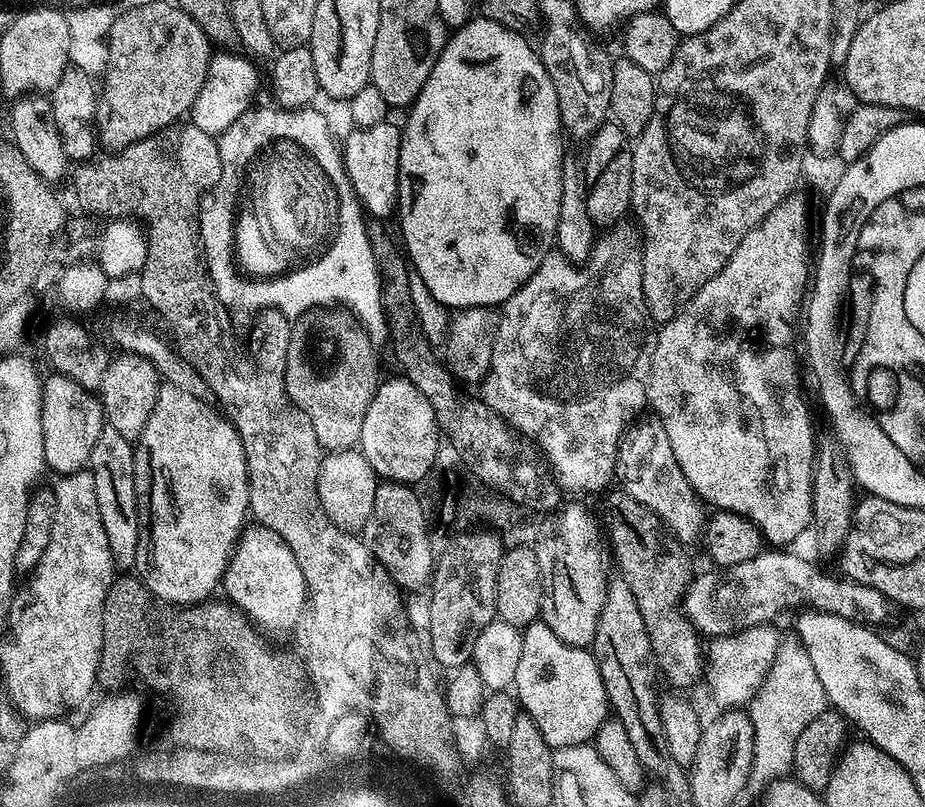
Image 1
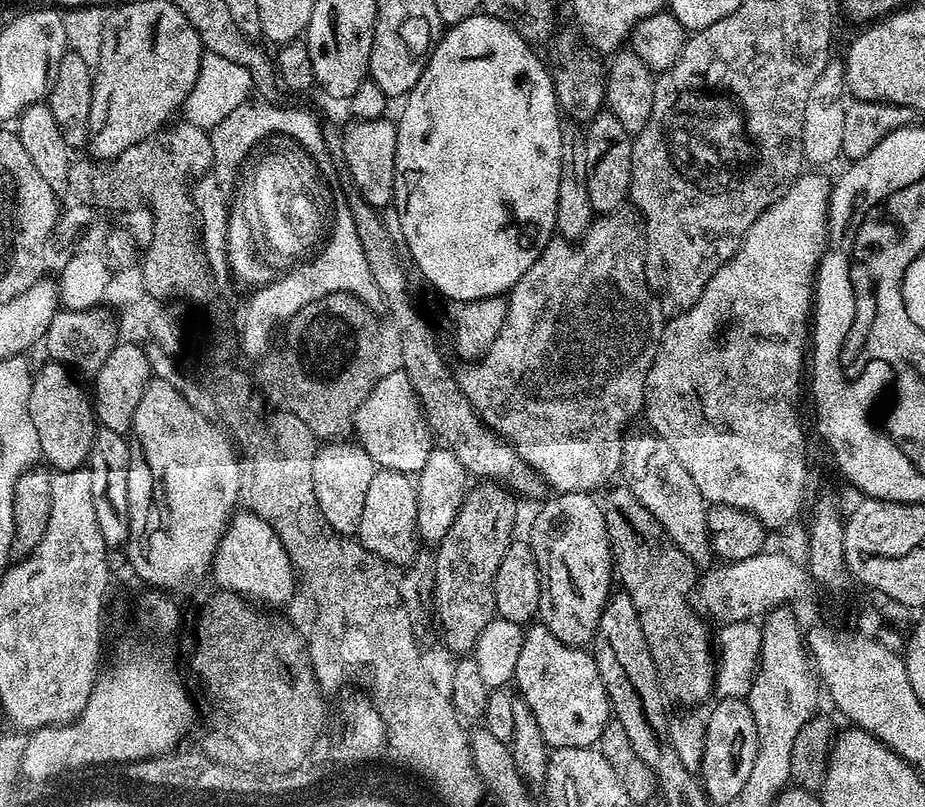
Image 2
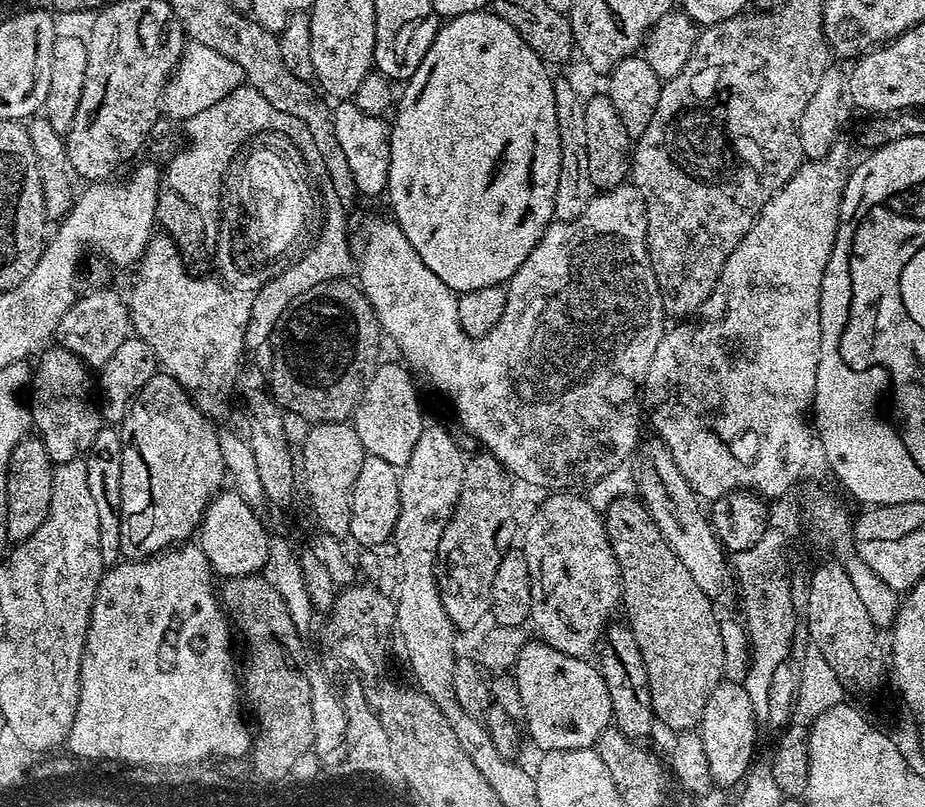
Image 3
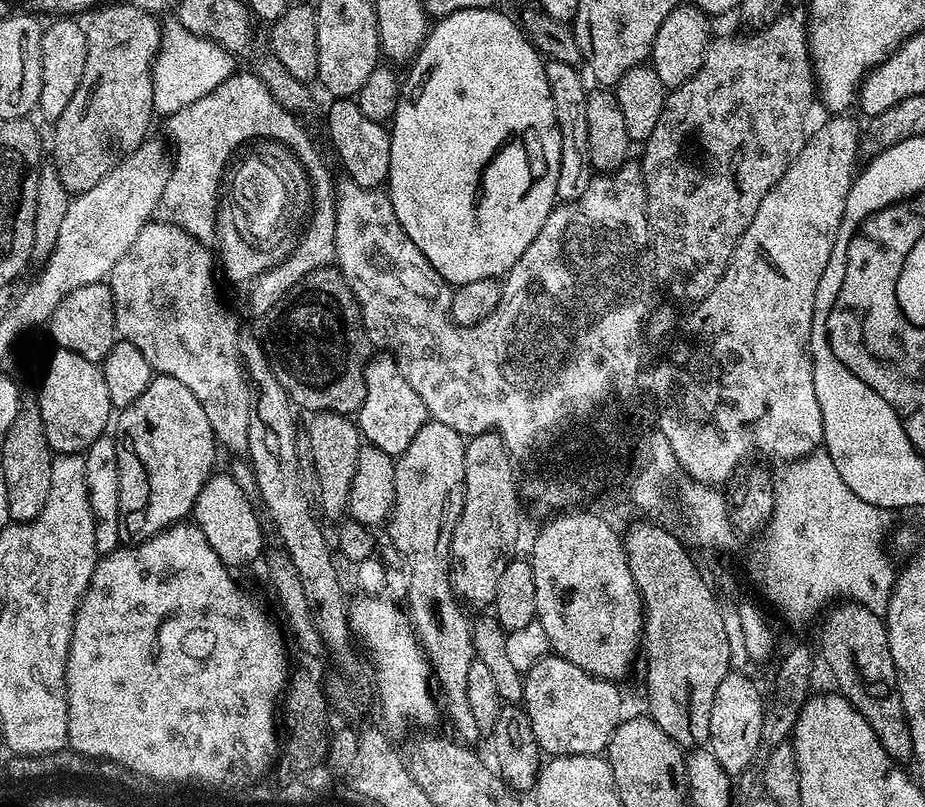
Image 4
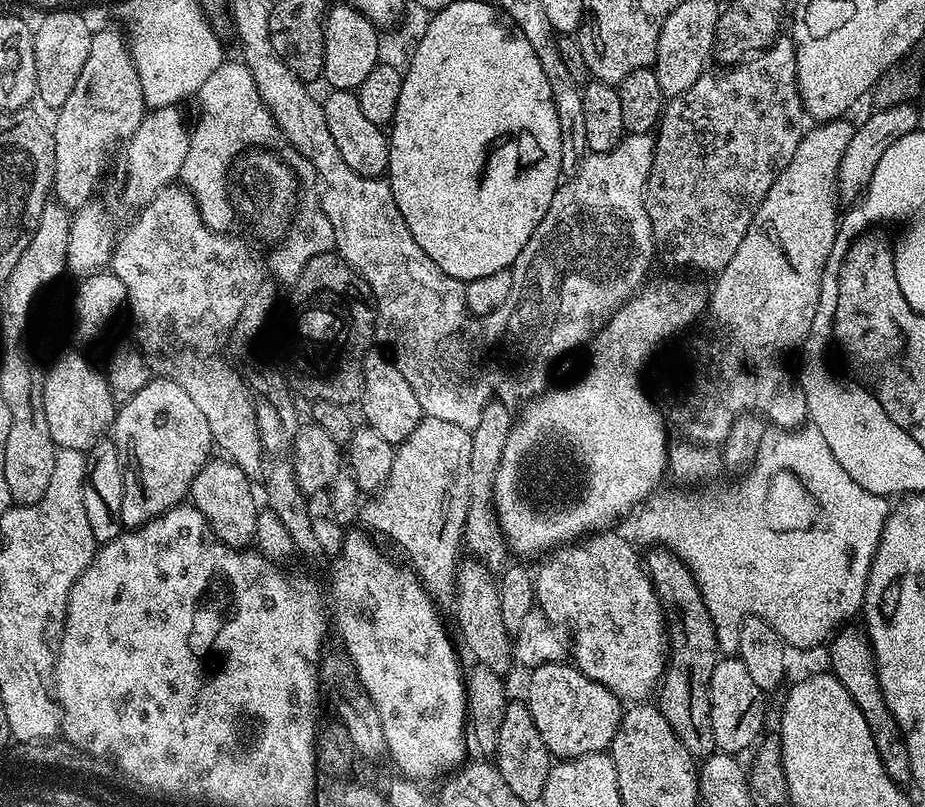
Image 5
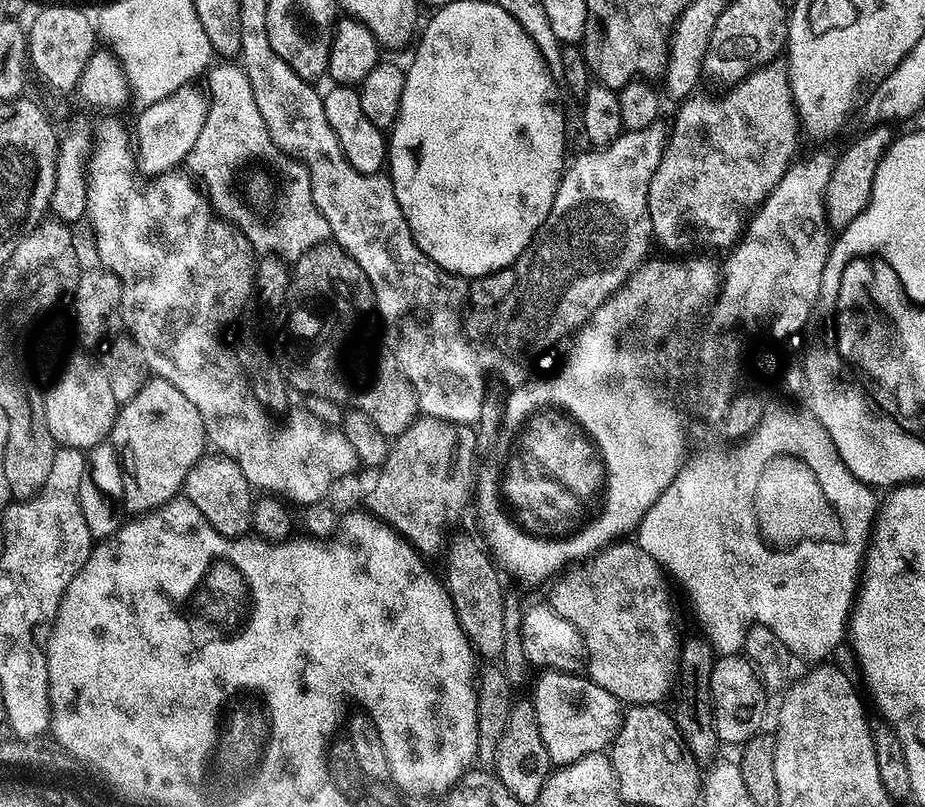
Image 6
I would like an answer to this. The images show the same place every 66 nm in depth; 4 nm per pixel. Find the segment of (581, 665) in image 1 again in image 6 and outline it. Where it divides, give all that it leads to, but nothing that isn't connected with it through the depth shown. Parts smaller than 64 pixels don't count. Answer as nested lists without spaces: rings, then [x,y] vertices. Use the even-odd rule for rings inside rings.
[[[544,670],[536,680],[536,693],[530,696],[538,714],[538,730],[542,730],[542,742],[546,742],[546,754],[550,754],[553,765],[563,766],[586,758],[586,754],[604,752],[616,739],[622,719],[622,705],[602,686],[598,686],[587,675],[575,672],[553,672]]]

